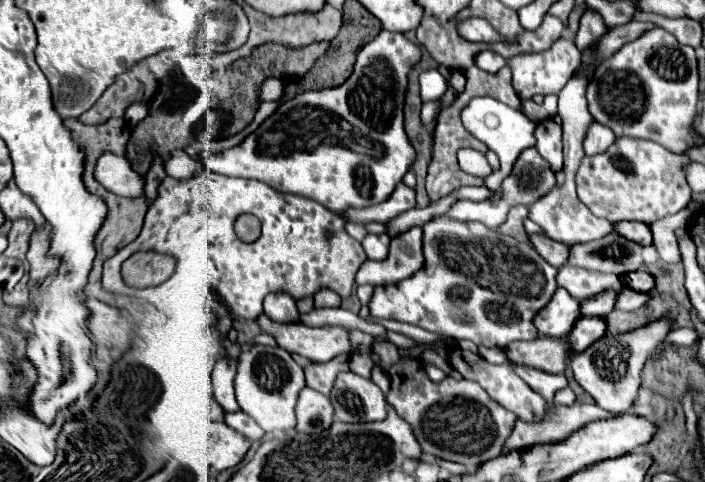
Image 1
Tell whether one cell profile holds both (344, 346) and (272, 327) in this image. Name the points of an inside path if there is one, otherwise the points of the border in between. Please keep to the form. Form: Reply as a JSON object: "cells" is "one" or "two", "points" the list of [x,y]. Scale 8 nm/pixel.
{"cells":"one","points":[[292,342]]}

